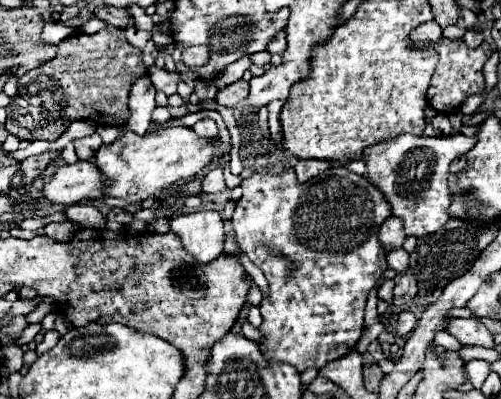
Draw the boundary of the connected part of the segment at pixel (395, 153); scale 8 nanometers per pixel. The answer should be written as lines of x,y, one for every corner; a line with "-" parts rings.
453,133
447,137
425,137
425,135
399,135
363,151
361,161
367,167
367,177
375,189
383,193
391,205
391,213
403,221
405,235
417,239
439,231
449,219
451,193
447,189
449,163
467,153
475,145
475,137

